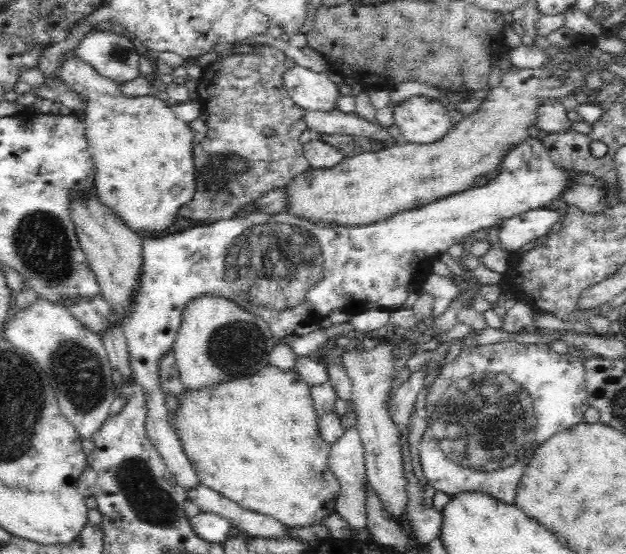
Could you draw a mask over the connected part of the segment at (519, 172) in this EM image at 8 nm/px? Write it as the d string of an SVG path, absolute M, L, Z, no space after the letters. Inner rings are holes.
M528 139L509 151L499 169L498 177L484 187L473 187L454 193L427 205L394 213L382 221L368 223L369 225L350 226L349 223L335 221L308 221L288 212L288 209L280 213L250 210L247 217L236 215L160 238L142 238L141 284L135 295L134 311L122 317L122 330L127 341L133 381L142 386L146 394L147 436L154 443L154 448L165 461L167 471L174 476L178 485L185 490L190 489L199 483L199 476L169 422L170 414L164 405L166 401L159 380L159 363L173 349L183 320L182 314L192 301L198 301L200 297L224 297L246 312L261 317L278 339L292 336L297 322L314 323L328 317L334 309L340 309L349 316L374 309L400 309L410 294L419 293L421 285L431 273L432 264L449 247L462 243L471 233L498 226L501 221L514 215L546 208L552 201L560 200L570 187L574 187L574 179L570 179L570 175L576 170L556 166L550 159L548 150L537 139Z

